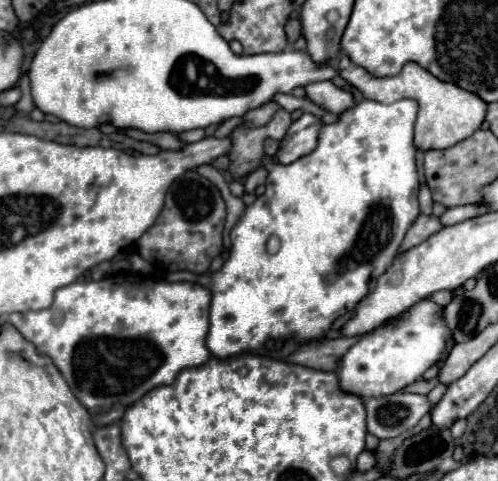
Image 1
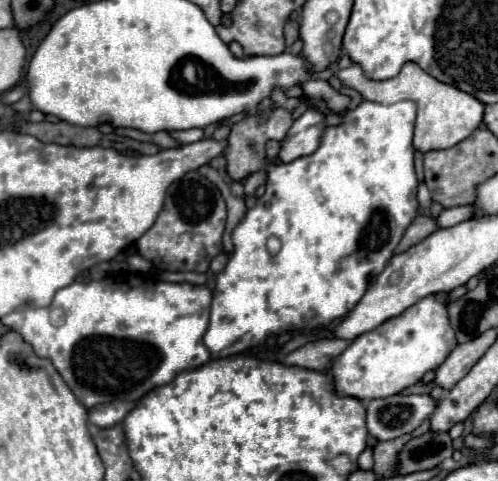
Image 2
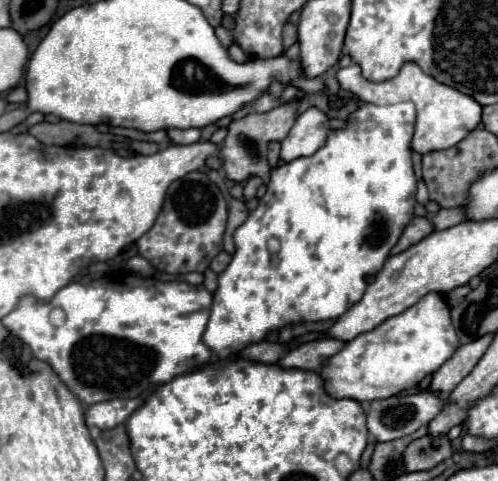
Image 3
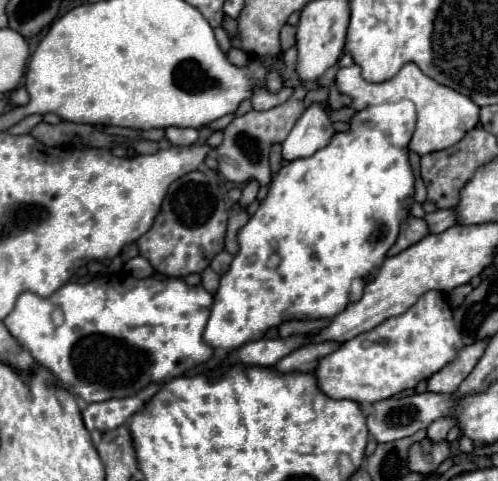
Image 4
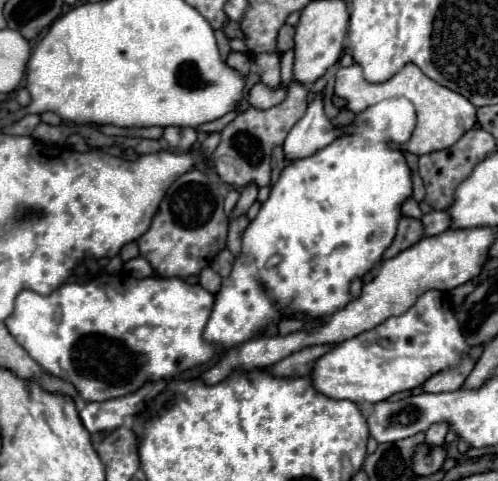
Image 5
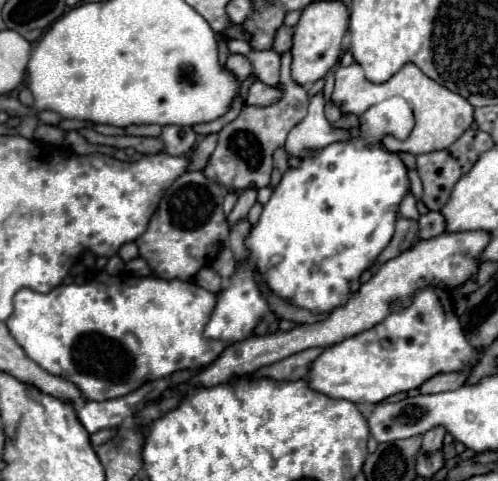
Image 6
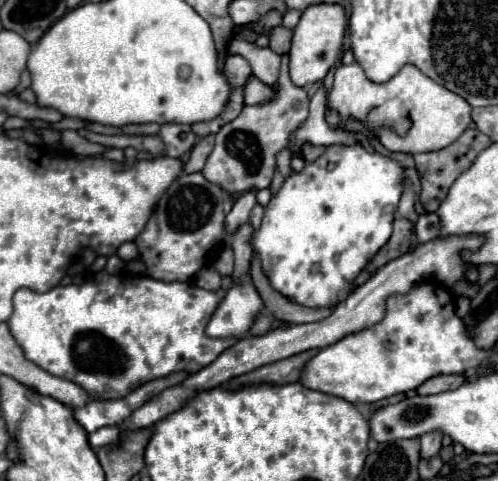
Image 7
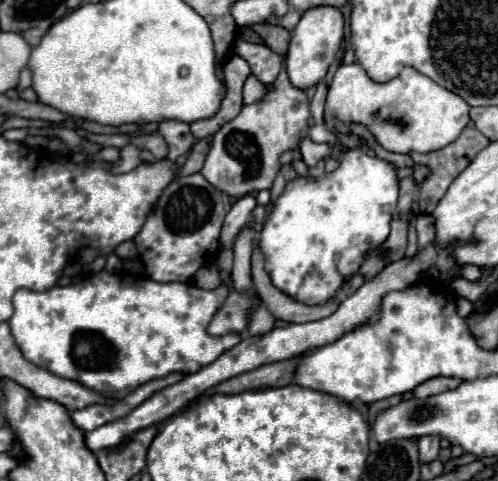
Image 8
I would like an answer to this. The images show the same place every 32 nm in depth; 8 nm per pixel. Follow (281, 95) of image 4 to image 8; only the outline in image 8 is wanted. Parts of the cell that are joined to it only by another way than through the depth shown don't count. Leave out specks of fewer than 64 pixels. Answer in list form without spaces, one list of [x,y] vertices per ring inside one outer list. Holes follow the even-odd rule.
[[[248,78],[244,84],[244,104],[254,104],[258,100],[262,100],[268,94],[268,88],[254,78]]]

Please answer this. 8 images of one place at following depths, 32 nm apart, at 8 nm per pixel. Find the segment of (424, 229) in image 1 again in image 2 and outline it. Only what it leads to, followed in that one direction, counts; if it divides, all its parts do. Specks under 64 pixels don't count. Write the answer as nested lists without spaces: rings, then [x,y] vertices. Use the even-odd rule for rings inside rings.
[[[424,214],[416,216],[416,220],[408,226],[408,230],[406,230],[402,242],[398,244],[396,254],[398,254],[398,252],[406,252],[410,246],[422,242],[424,238],[428,238],[428,236],[430,236],[432,232],[436,232],[436,230],[438,230],[436,218],[432,218],[432,216],[424,216]]]

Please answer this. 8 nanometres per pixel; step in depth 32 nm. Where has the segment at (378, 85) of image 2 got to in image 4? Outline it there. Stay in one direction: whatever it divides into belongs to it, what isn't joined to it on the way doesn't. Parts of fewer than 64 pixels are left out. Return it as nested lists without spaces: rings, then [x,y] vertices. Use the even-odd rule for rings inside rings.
[[[352,64],[348,68],[340,68],[336,74],[336,84],[338,90],[342,94],[348,94],[352,98],[352,106],[356,110],[370,106],[370,104],[384,104],[384,102],[398,102],[398,100],[412,100],[416,104],[418,110],[418,122],[416,122],[416,132],[410,140],[410,150],[416,154],[428,154],[428,152],[436,152],[436,150],[444,150],[454,146],[456,142],[460,142],[466,132],[470,132],[478,120],[480,120],[480,106],[476,106],[468,96],[438,84],[436,80],[432,80],[430,76],[426,76],[416,64],[406,64],[402,66],[402,70],[386,82],[380,84],[372,84],[366,82],[360,74],[360,66]]]

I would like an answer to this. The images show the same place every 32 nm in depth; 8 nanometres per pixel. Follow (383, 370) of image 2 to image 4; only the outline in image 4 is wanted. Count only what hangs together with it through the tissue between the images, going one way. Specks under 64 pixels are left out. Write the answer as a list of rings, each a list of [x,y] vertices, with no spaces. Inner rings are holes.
[[[426,292],[404,314],[384,320],[374,330],[344,342],[336,352],[322,358],[316,368],[316,378],[322,392],[330,398],[372,404],[402,390],[416,388],[444,364],[452,362],[462,346],[446,296],[442,292]]]

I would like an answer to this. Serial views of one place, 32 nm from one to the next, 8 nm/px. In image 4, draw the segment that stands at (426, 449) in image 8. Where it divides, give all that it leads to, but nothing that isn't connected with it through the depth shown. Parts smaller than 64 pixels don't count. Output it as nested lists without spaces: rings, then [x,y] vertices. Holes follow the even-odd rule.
[[[444,416],[444,418],[438,418],[434,420],[430,426],[428,426],[428,438],[430,440],[444,440],[448,430],[456,426],[456,418],[454,416]]]

